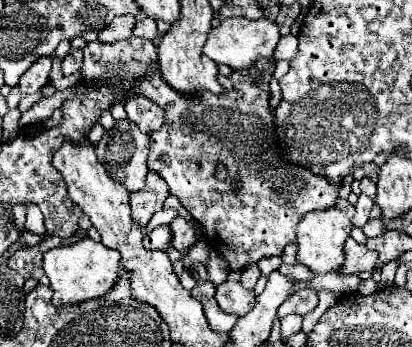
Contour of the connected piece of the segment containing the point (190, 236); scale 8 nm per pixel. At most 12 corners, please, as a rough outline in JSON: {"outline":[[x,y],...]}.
{"outline":[[185,218],[169,226],[173,248],[185,250],[197,242],[195,228]]}

